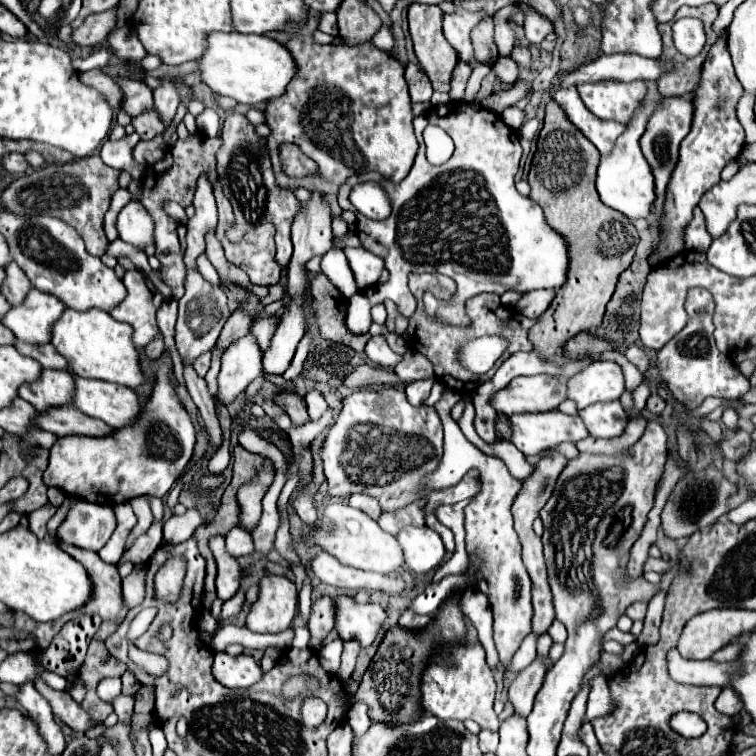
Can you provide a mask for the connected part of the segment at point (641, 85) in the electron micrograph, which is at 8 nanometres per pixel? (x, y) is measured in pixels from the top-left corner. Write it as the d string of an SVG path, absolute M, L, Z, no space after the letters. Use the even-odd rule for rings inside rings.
M598 82L580 86L578 92L586 108L600 120L616 120L628 124L634 110L646 96L646 82Z

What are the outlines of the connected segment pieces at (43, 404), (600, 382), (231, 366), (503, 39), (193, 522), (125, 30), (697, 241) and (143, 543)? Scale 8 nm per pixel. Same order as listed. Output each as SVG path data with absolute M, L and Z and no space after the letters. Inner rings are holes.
M42 370L42 378L38 378L38 382L22 386L20 390L20 398L30 402L38 412L46 412L48 408L54 406L70 406L72 396L74 396L74 378L64 370Z
M598 360L568 380L568 398L586 408L604 400L618 400L624 392L624 374L616 362Z
M250 334L234 342L230 350L222 356L222 370L218 374L218 392L216 400L226 406L234 402L248 384L262 376L262 352L258 350L258 344Z
M506 6L502 8L496 16L494 16L494 24L496 24L496 46L498 46L498 52L500 56L510 56L512 52L512 46L514 46L514 32L508 24L512 12L516 10L516 6Z
M186 510L182 516L170 516L164 522L164 540L168 544L178 544L184 542L194 534L194 530L204 524L204 518L196 510Z
M130 26L114 28L114 32L108 36L108 48L120 60L138 62L140 58L146 56L146 50L144 50L144 46L138 40L136 30L130 28Z
M700 208L694 210L694 218L690 222L690 226L686 228L686 248L688 250L696 250L696 252L706 252L712 244L712 236L706 230L706 222L704 222L704 214Z
M162 521L155 522L150 526L147 532L138 537L133 546L122 555L118 564L125 561L131 561L136 565L146 564L162 542L163 523Z

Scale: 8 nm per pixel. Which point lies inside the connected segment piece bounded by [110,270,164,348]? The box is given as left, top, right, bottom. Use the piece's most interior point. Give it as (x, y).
(139, 309)

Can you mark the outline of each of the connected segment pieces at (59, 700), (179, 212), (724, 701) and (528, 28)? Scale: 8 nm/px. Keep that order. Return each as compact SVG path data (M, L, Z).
M34 682L34 686L48 700L48 704L52 706L52 712L72 730L86 732L88 728L96 726L96 724L90 722L90 716L86 714L86 710L82 710L82 706L66 690L56 692L54 688L46 686L46 682Z
M164 202L164 212L170 218L174 218L176 222L180 222L180 224L186 224L188 222L188 216L186 216L184 208L180 204L176 204L176 202Z
M732 686L722 688L722 694L716 700L716 710L722 712L722 714L728 714L728 716L736 716L742 708L744 706L742 706L742 700L740 700L738 692Z
M520 4L520 8L524 12L524 34L530 44L538 46L552 32L552 22L536 12L528 12L526 4Z

